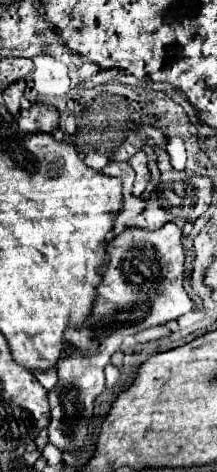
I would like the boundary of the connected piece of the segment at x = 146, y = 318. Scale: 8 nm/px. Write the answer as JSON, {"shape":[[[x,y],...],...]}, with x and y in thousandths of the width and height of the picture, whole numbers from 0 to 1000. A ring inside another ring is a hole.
{"shape":[[[756,475],[710,492],[581,483],[498,513],[488,530],[507,559],[452,606],[433,661],[396,691],[332,691],[304,703],[304,720],[369,746],[267,767],[267,814],[221,831],[240,869],[221,936],[286,958],[350,958],[387,949],[396,915],[433,881],[433,852],[479,831],[479,775],[553,737],[571,712],[765,686],[894,653],[894,636],[848,614],[848,525],[839,492],[811,475]]]}

